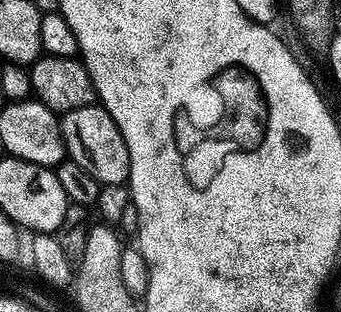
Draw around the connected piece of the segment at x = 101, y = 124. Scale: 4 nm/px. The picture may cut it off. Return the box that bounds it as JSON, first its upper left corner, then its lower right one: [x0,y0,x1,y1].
[60,102,131,185]

